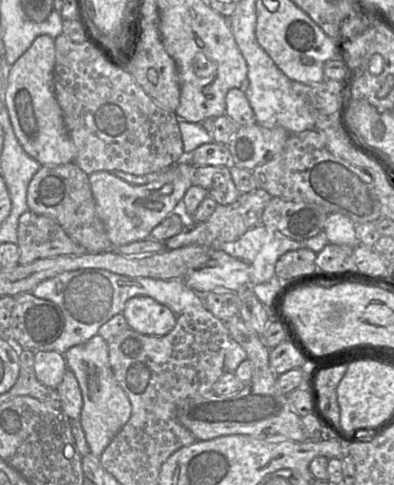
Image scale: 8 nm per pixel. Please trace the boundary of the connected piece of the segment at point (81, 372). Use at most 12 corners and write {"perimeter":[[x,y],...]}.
{"perimeter":[[95,335],[64,355],[81,389],[79,419],[100,457],[129,420],[108,342]]}

